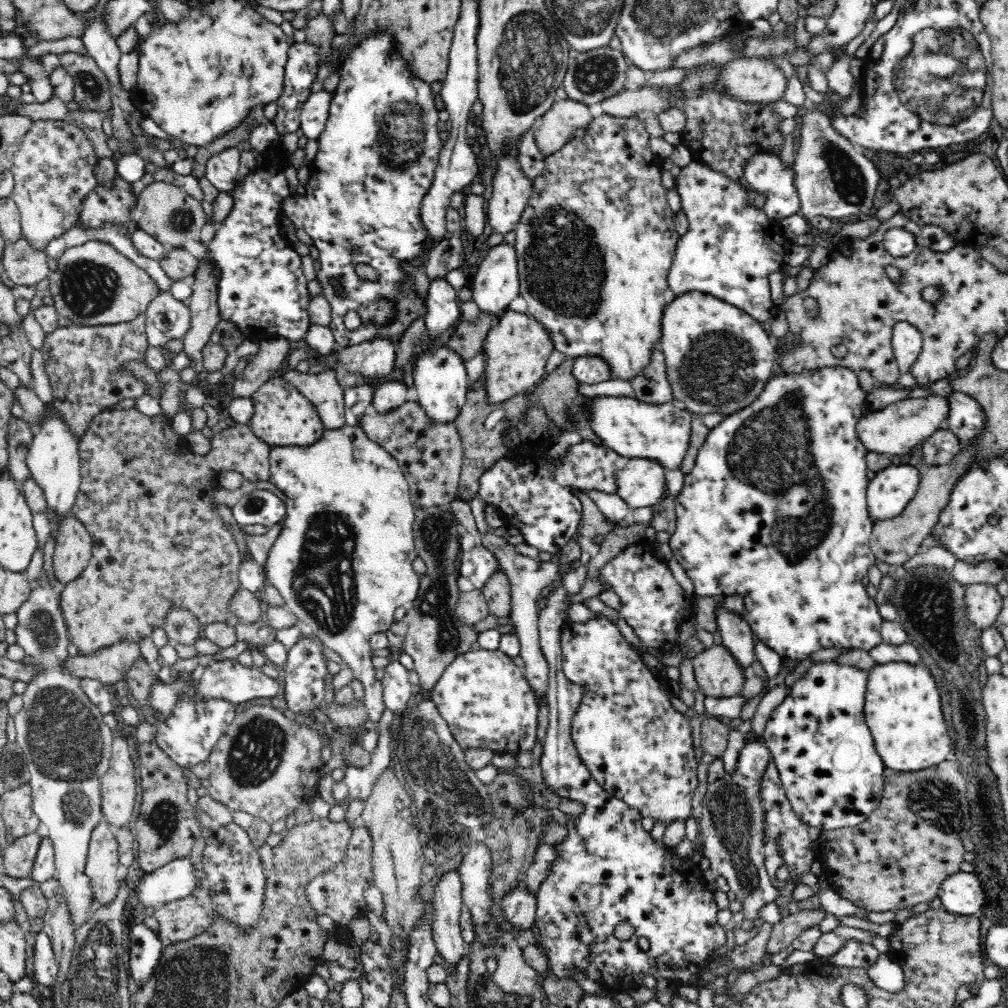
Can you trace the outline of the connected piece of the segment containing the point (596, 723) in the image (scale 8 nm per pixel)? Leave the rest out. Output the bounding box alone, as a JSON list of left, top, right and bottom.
[561,615,699,825]

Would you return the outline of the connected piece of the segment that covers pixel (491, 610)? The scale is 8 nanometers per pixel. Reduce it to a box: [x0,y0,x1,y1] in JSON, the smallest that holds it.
[481,571,511,618]

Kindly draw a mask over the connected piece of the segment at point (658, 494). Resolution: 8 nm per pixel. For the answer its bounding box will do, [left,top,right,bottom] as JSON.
[615,458,665,509]

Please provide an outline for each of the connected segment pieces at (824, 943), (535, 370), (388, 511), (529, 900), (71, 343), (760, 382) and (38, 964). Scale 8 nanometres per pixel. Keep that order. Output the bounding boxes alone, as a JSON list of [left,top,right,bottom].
[[812,925,877,959],[482,309,555,403],[262,424,420,724],[500,883,536,934],[40,314,147,441],[660,292,778,418],[33,930,59,987]]

